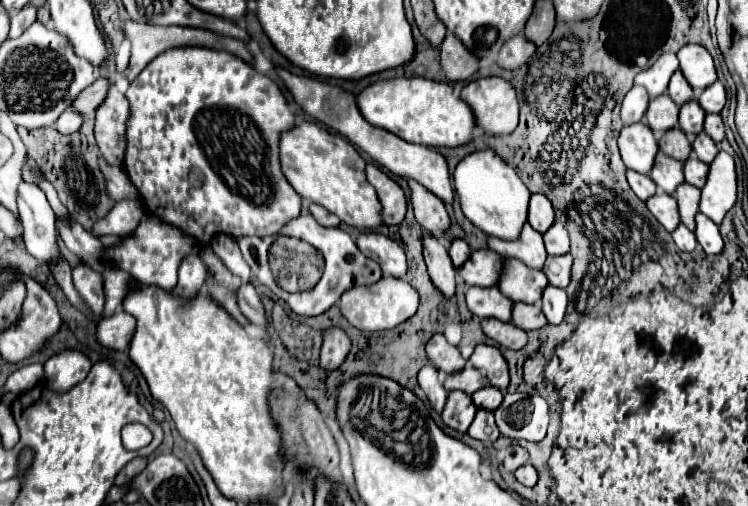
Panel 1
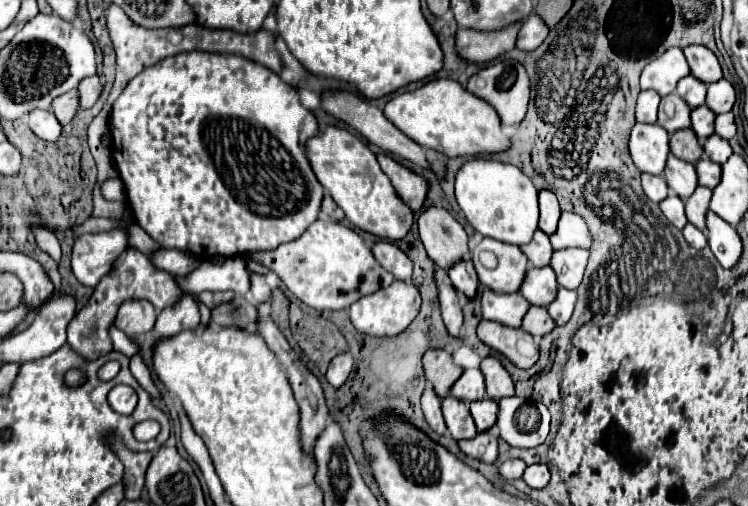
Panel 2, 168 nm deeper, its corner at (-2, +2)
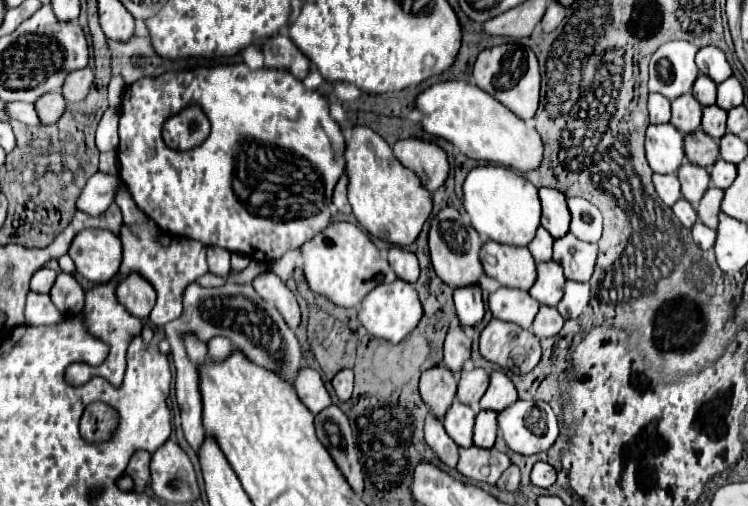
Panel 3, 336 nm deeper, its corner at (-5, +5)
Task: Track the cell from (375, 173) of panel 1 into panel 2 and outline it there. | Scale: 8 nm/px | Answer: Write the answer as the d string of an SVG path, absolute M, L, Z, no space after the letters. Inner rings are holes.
M379 153L377 159L379 159L379 165L383 167L383 171L389 175L391 183L397 187L399 197L403 197L403 201L409 203L409 207L413 211L419 211L425 203L425 197L429 191L429 181L425 177L413 173L405 165L397 163L393 157L389 157L385 153Z

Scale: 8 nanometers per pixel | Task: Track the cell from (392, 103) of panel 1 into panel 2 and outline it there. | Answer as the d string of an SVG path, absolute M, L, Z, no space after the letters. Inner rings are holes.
M435 79L421 89L395 95L383 111L409 139L449 157L495 155L511 149L511 139L503 135L497 111L453 79Z

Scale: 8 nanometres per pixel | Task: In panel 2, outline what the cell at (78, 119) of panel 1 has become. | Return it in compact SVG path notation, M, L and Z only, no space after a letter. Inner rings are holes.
M37 109L27 113L27 125L39 139L45 139L45 141L59 139L63 129L55 119L55 115L51 115L51 111L37 111Z

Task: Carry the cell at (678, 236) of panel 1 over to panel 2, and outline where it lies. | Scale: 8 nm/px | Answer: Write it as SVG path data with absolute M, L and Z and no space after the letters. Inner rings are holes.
M687 223L687 225L685 225L683 235L685 235L687 243L689 243L689 245L693 245L695 249L703 249L703 247L707 245L707 237L705 237L705 233L703 233L703 231L699 231L699 229L697 229L695 225L691 225L691 223Z

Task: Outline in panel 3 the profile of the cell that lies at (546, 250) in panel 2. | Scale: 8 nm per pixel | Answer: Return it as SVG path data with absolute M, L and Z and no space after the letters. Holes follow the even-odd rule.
M538 228L536 232L536 238L528 244L528 250L532 252L534 260L540 264L540 262L548 262L552 258L552 244L554 244L554 238L550 236L550 232L546 228Z

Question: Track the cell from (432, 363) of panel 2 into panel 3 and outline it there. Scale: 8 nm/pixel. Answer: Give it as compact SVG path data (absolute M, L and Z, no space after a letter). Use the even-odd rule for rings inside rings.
M434 366L420 376L420 396L438 418L446 414L456 394L456 376L444 366Z

